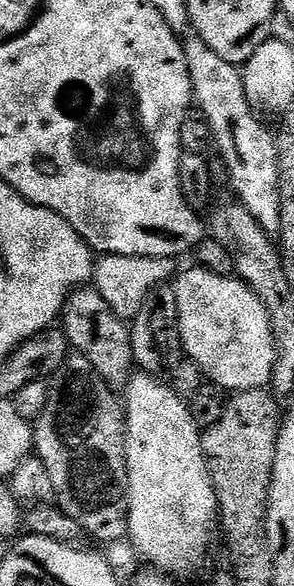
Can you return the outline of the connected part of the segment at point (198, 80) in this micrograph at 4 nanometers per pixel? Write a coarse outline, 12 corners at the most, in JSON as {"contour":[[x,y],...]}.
{"contour":[[200,39],[184,44],[194,102],[239,185],[276,178],[255,141],[267,123],[242,70]]}

